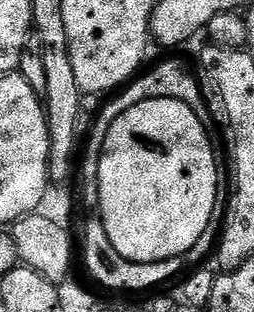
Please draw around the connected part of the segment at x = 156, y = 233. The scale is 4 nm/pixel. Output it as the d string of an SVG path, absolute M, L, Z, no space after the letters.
M152 97L143 103L135 103L131 111L123 111L115 123L107 131L107 139L101 152L99 163L99 203L101 204L99 216L103 227L107 231L107 239L111 239L111 247L123 255L123 259L135 263L155 263L156 261L173 261L184 253L189 253L201 241L201 236L209 229L213 221L213 212L219 208L217 200L217 164L213 154L213 144L209 138L209 132L203 127L201 117L187 103L183 103L177 97Z

